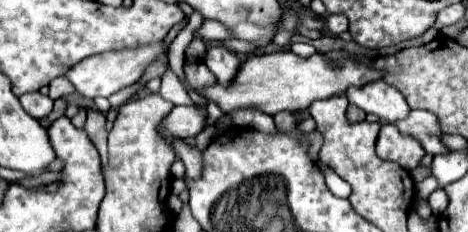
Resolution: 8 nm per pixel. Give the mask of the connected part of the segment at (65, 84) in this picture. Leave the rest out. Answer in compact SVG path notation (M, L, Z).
M60 76L49 84L49 97L55 101L75 92L75 87L64 77Z

